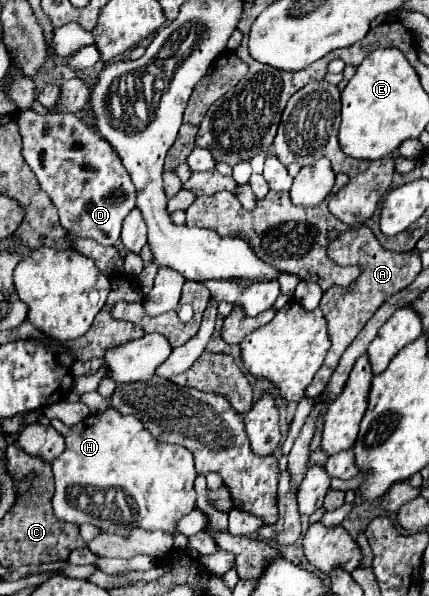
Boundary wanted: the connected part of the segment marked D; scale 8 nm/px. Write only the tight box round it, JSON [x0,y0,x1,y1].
[18,110,136,246]

